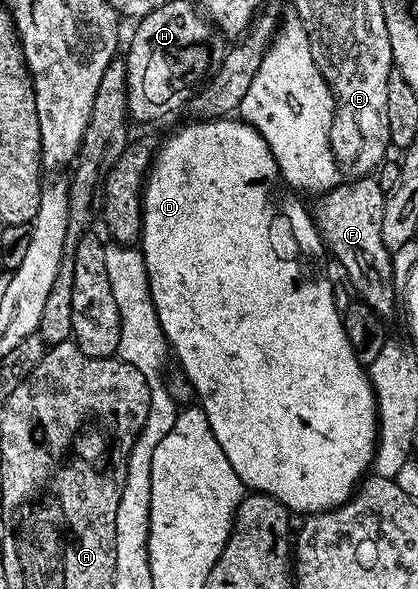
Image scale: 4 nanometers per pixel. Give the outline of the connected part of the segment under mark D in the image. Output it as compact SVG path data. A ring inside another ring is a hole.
M226 118L218 120L208 120L206 122L191 122L187 124L180 132L175 132L167 141L158 149L157 155L154 157L150 166L150 171L146 175L145 183L142 189L143 203L143 231L141 237L141 251L143 261L145 262L145 270L149 274L149 290L151 291L151 301L157 310L157 318L159 325L163 331L163 337L167 339L170 351L175 352L175 356L179 359L182 375L185 377L188 385L192 389L203 395L201 407L203 413L209 418L209 426L213 430L213 434L217 438L217 442L221 442L221 450L225 450L225 458L229 458L229 466L233 466L233 470L237 474L237 478L241 478L241 482L252 493L262 494L264 496L272 496L277 502L281 502L292 513L298 514L314 514L317 512L329 512L333 508L342 508L352 496L355 495L361 481L368 475L369 469L372 467L375 459L375 449L379 438L379 408L375 404L375 388L371 385L371 377L368 369L359 361L357 354L353 350L353 346L349 342L349 338L345 334L345 326L341 313L334 305L334 283L332 278L323 273L323 268L319 265L319 259L325 256L325 245L322 236L319 235L318 228L312 213L302 204L300 197L295 194L287 194L291 196L279 196L285 192L285 185L281 179L281 173L277 162L273 158L273 154L269 150L269 146L265 142L265 138L261 138L261 134L251 124L244 124L239 118Z

